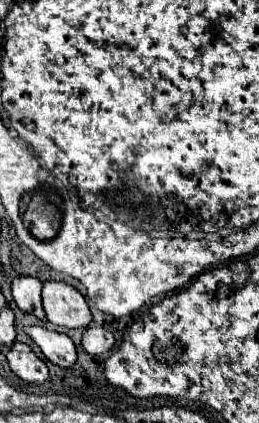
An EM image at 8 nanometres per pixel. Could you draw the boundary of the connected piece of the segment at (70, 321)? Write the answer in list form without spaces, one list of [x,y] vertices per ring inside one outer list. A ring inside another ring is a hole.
[[[46,282],[42,300],[46,318],[56,326],[86,328],[92,322],[92,314],[84,296],[64,282]]]

